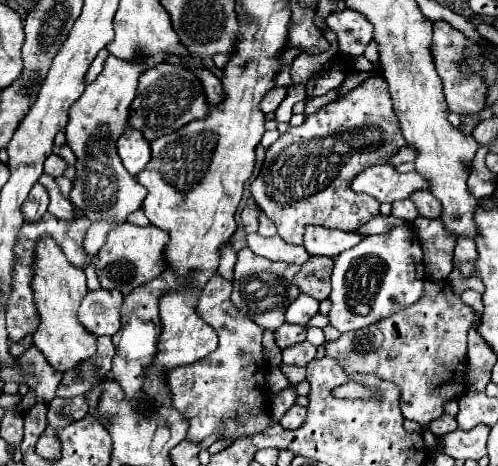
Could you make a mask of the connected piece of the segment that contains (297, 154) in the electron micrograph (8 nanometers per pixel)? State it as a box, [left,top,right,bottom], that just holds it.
[250,76,406,244]

